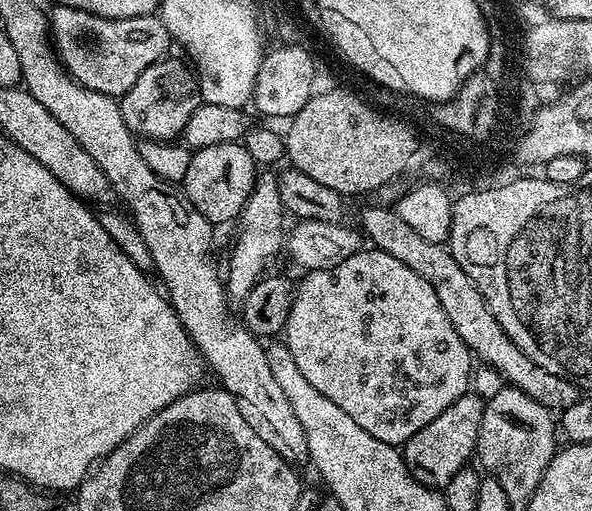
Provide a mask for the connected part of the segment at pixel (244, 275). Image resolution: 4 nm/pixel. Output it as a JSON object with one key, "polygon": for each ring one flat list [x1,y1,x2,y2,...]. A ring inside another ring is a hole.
{"polygon":[[265,170,256,175,253,192,237,219,237,238,229,258,229,270,225,272,225,289,228,297,235,302,242,300,262,277,267,261,282,249,285,238,281,230,285,211,281,204,279,182,276,173]]}

